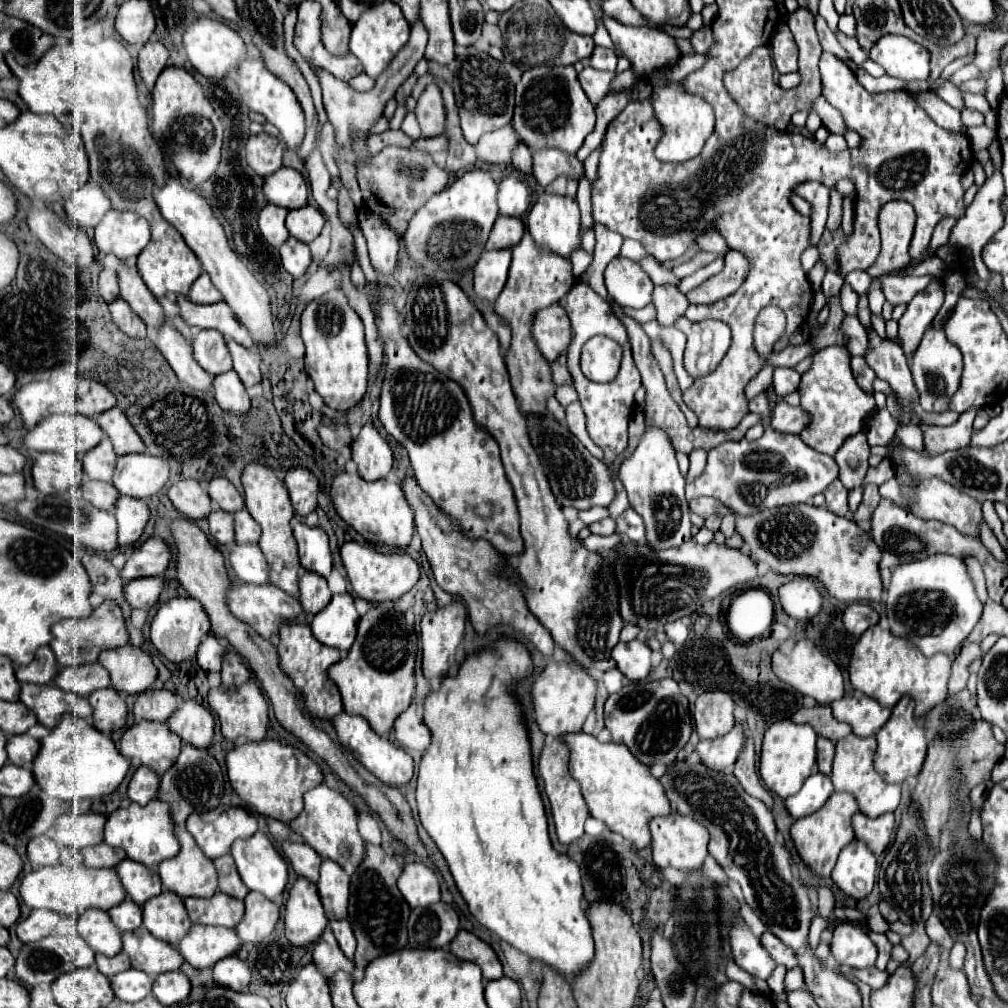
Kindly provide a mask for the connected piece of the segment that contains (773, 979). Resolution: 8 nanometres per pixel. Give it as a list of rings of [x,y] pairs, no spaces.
[[[777,965],[777,969],[773,971],[773,975],[767,979],[767,985],[773,993],[785,993],[785,973],[787,969],[783,965]]]

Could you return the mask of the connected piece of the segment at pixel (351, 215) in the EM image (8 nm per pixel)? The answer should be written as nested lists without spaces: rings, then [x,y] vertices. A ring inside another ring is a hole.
[[[331,178],[331,184],[334,185],[338,190],[338,215],[339,219],[348,229],[359,226],[357,210],[354,203],[351,201],[347,190],[344,188],[341,181],[337,178]]]

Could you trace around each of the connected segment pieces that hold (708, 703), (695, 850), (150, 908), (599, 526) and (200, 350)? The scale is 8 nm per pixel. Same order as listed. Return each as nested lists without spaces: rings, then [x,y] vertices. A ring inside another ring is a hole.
[[[705,691],[697,697],[693,719],[701,739],[723,737],[733,729],[733,699],[725,691]]]
[[[673,811],[667,817],[653,817],[649,821],[649,829],[651,829],[651,837],[653,837],[653,843],[651,843],[653,861],[657,867],[667,869],[671,865],[681,871],[691,871],[691,869],[697,869],[703,865],[703,861],[707,857],[709,831],[705,831],[705,827],[701,823],[697,823],[693,817]]]
[[[163,891],[143,905],[143,925],[153,937],[175,945],[187,935],[193,923],[187,915],[183,899],[175,893]]]
[[[611,517],[603,519],[603,521],[597,521],[591,525],[591,531],[597,533],[597,535],[613,535],[615,533],[615,521]]]
[[[205,329],[199,331],[193,339],[193,353],[195,361],[213,377],[219,373],[225,373],[231,367],[231,355],[227,351],[225,339],[219,331],[215,329]]]

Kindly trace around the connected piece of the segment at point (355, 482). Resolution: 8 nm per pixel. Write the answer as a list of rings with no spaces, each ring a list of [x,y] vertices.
[[[339,473],[331,485],[331,499],[337,513],[369,543],[385,543],[389,547],[405,549],[415,533],[413,511],[395,479],[365,481],[357,473]]]

